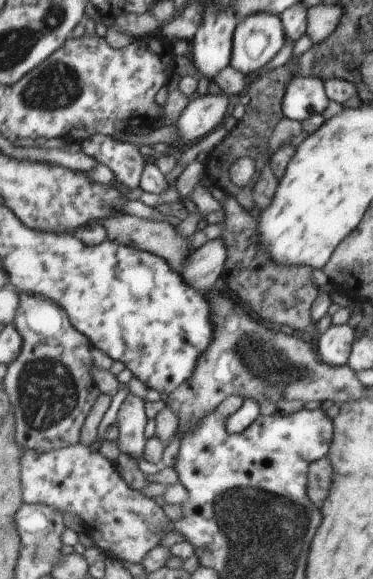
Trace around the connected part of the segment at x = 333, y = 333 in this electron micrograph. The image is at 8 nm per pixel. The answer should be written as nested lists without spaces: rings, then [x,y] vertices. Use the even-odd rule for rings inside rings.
[[[334,321],[319,337],[319,356],[327,364],[347,365],[353,340],[354,329],[345,321]]]

